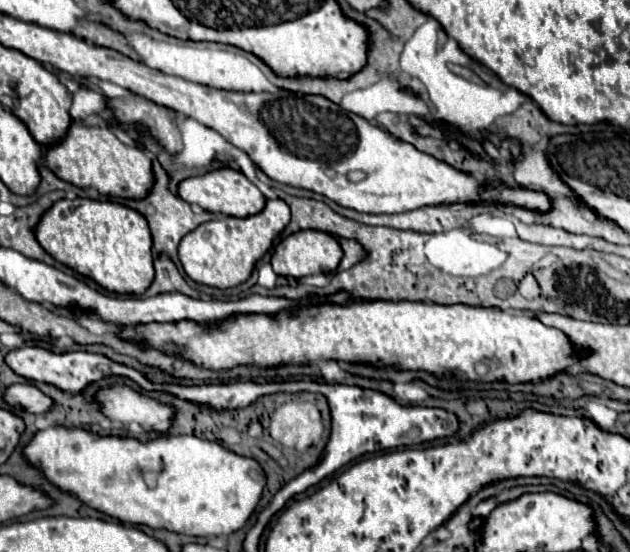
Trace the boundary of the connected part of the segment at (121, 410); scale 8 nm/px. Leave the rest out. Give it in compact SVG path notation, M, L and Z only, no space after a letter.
M127 385L109 387L97 393L97 401L101 403L101 411L107 415L107 419L123 425L137 421L149 431L165 433L173 421L173 407L149 399L145 393L137 393Z

